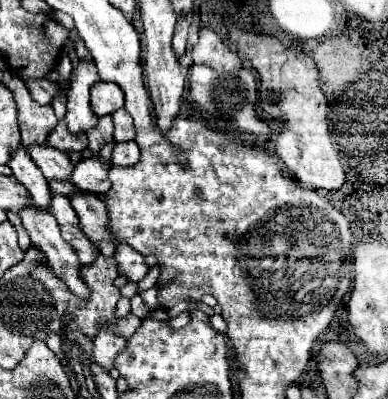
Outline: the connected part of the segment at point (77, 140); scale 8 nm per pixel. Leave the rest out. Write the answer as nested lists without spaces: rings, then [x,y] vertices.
[[[61,120],[55,130],[49,134],[47,138],[47,144],[61,150],[61,152],[69,152],[69,150],[77,150],[81,152],[83,148],[87,148],[87,136],[81,132],[81,134],[71,134],[67,130],[67,124]]]

